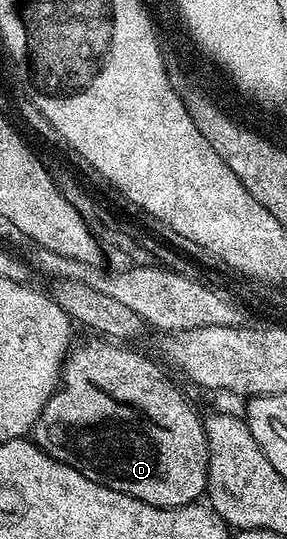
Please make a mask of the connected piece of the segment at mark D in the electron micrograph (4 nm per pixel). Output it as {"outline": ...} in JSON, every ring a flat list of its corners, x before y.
{"outline":[[92,339,96,341,84,341,73,344,68,350,67,357,64,358,64,367,60,374,59,388,56,393,42,407,42,415,38,415,36,425,33,427,30,437,40,449,44,449,56,461,66,463,74,467,86,479,94,483,102,483,102,487,110,487,122,495,130,495,147,505,162,507,163,509,173,509,183,505,195,505,205,496,208,488,208,444,204,435,204,427,201,414,196,414,188,406,186,398,180,394,180,389,151,361,148,357,143,357,140,353,135,353,132,347,125,347,120,343,113,343,108,339]]}

